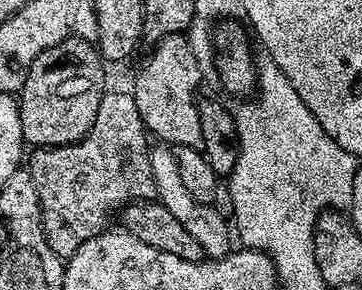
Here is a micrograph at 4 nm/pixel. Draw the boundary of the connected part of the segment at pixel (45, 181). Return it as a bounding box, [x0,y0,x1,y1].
[26,93,156,260]

